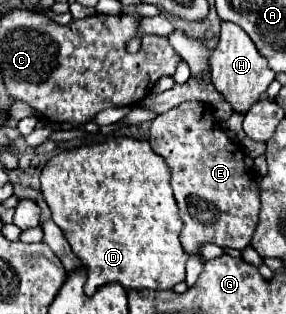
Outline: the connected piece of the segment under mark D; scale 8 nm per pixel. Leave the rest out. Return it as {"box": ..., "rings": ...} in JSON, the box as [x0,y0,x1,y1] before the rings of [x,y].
{"box":[41,137,187,295],"rings":[[[117,137],[99,145],[61,151],[47,161],[41,173],[41,193],[51,209],[53,221],[63,229],[75,255],[87,267],[87,295],[93,295],[97,287],[113,281],[119,281],[129,291],[173,289],[185,279],[187,255],[179,243],[183,223],[173,199],[169,177],[167,163],[151,149],[151,145],[133,137]]]}

